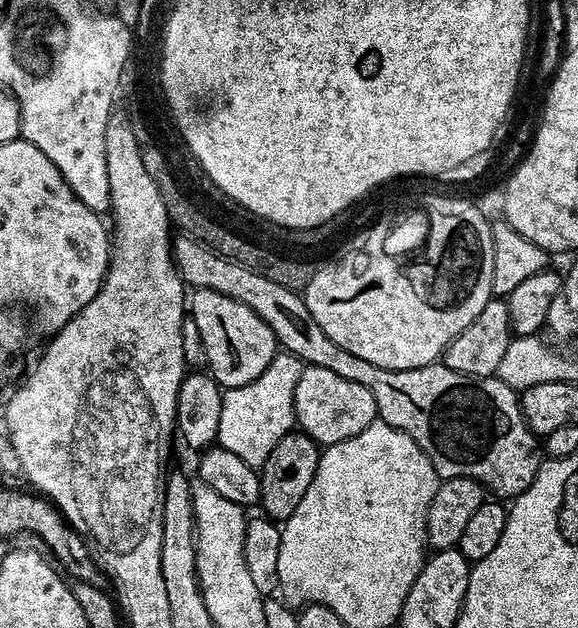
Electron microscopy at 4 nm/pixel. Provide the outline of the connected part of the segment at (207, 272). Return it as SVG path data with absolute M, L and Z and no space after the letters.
M177 238L174 243L174 258L176 270L189 288L214 289L254 309L254 313L258 313L258 317L262 317L262 321L266 321L266 325L274 333L277 344L287 354L295 355L301 364L330 369L333 373L338 373L338 377L346 377L346 381L358 381L358 385L370 389L376 402L379 420L406 432L430 457L441 480L460 476L472 478L483 484L485 490L491 494L493 492L495 498L504 501L516 498L533 484L543 463L544 451L539 438L529 429L521 411L519 394L497 376L470 378L469 375L456 373L440 361L410 370L388 370L378 365L370 365L370 361L362 361L362 357L346 353L342 345L334 345L334 341L330 341L330 337L322 333L318 321L310 317L310 309L306 309L306 301L301 292L291 291L275 281L270 281L270 277L236 263L232 257L221 257L197 239Z

